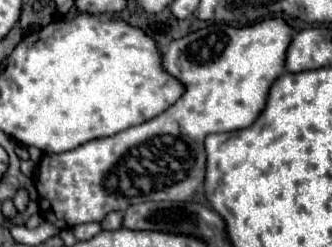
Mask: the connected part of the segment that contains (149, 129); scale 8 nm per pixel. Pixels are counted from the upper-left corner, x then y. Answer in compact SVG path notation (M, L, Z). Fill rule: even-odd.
M281 17L263 19L249 27L231 27L215 23L187 37L173 41L163 55L163 67L175 75L183 85L183 97L161 115L129 127L113 137L89 141L73 151L59 155L43 155L35 175L39 191L39 209L45 221L57 229L71 229L79 223L101 221L109 211L125 211L133 203L145 201L191 201L197 187L205 181L207 155L203 141L209 133L223 133L245 129L265 109L265 99L273 79L285 73L285 55L291 43L291 25Z

